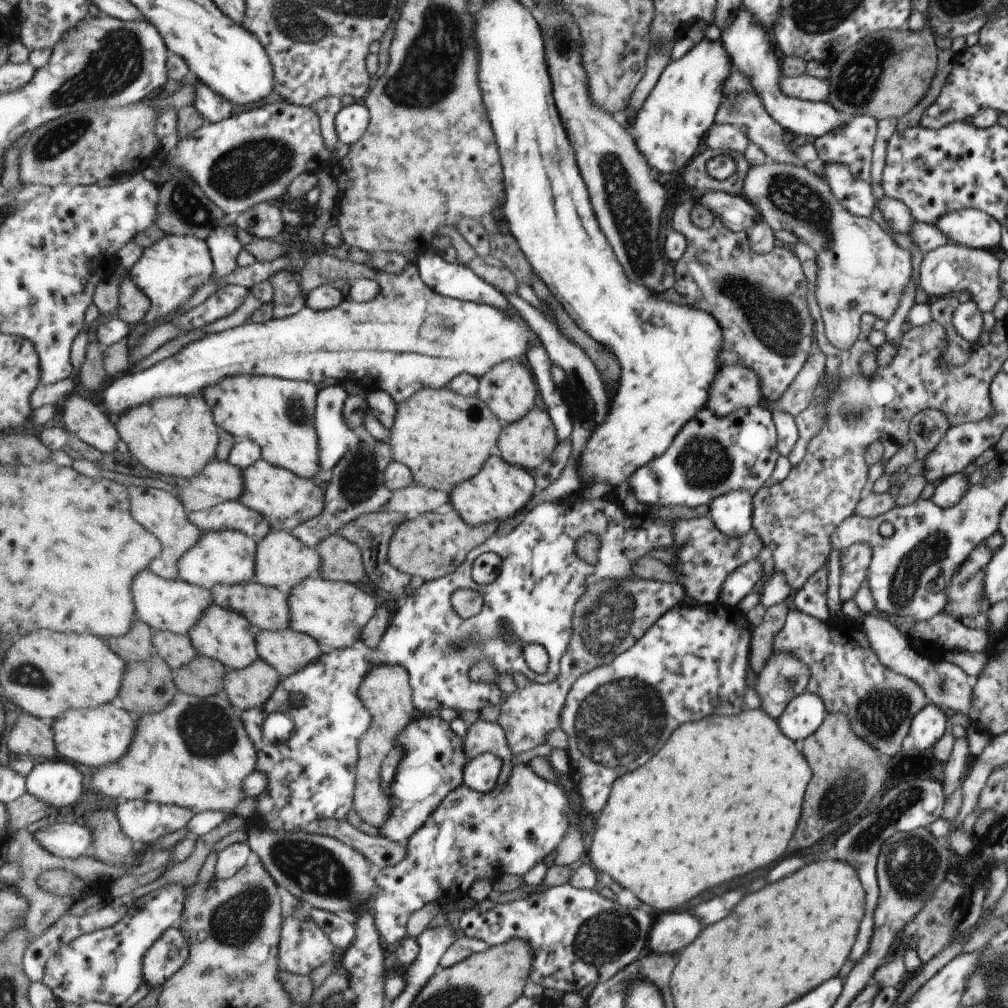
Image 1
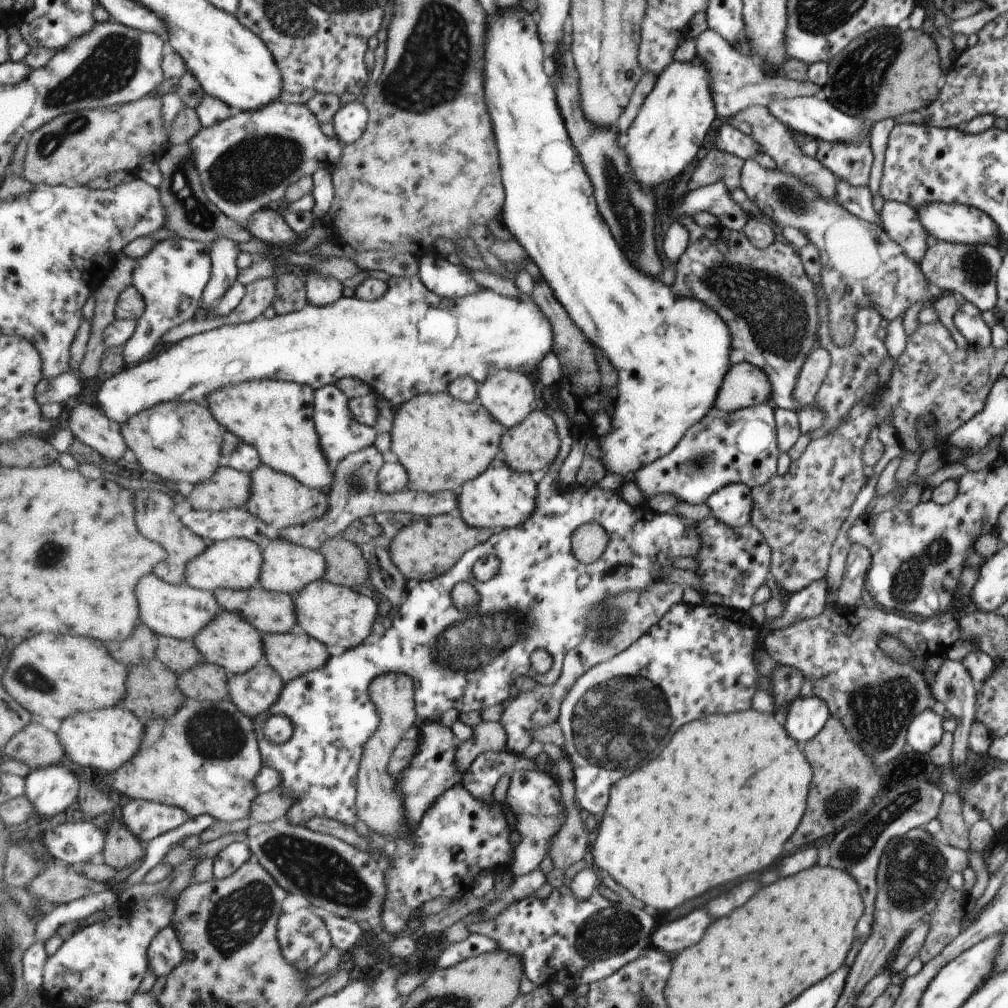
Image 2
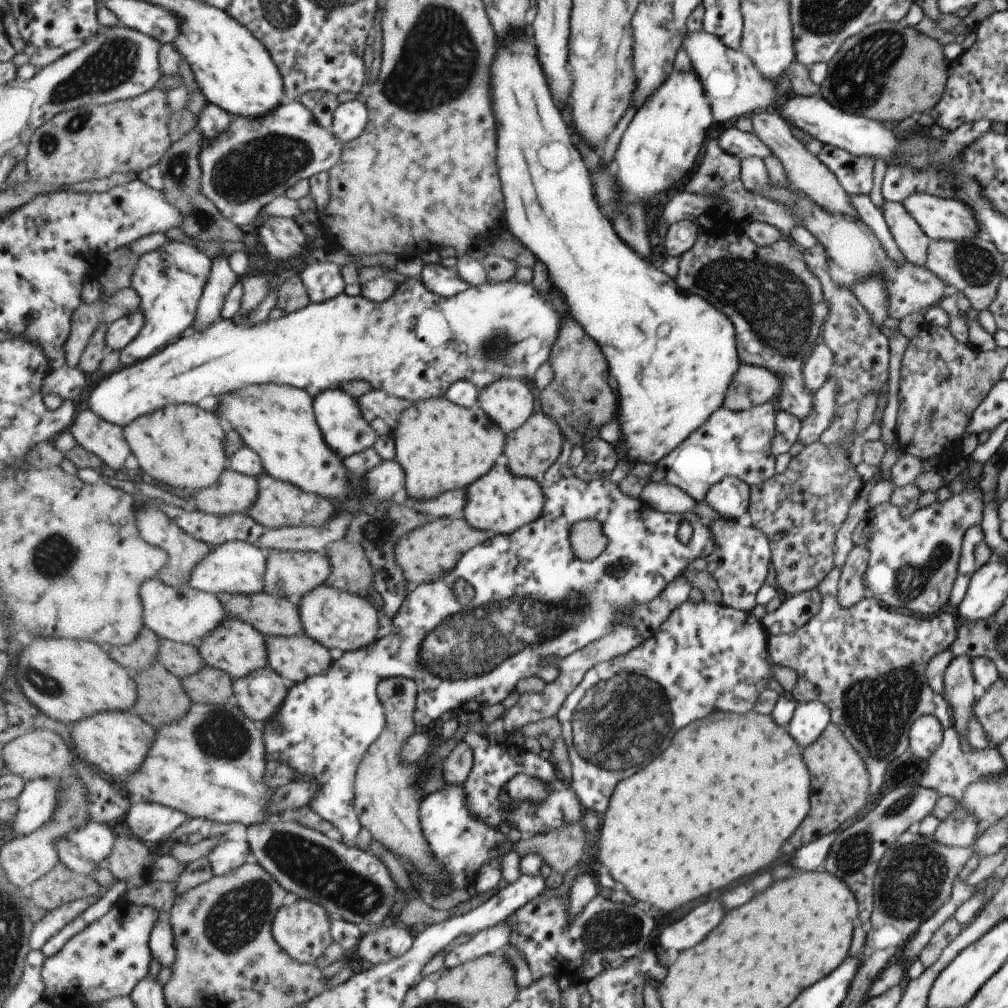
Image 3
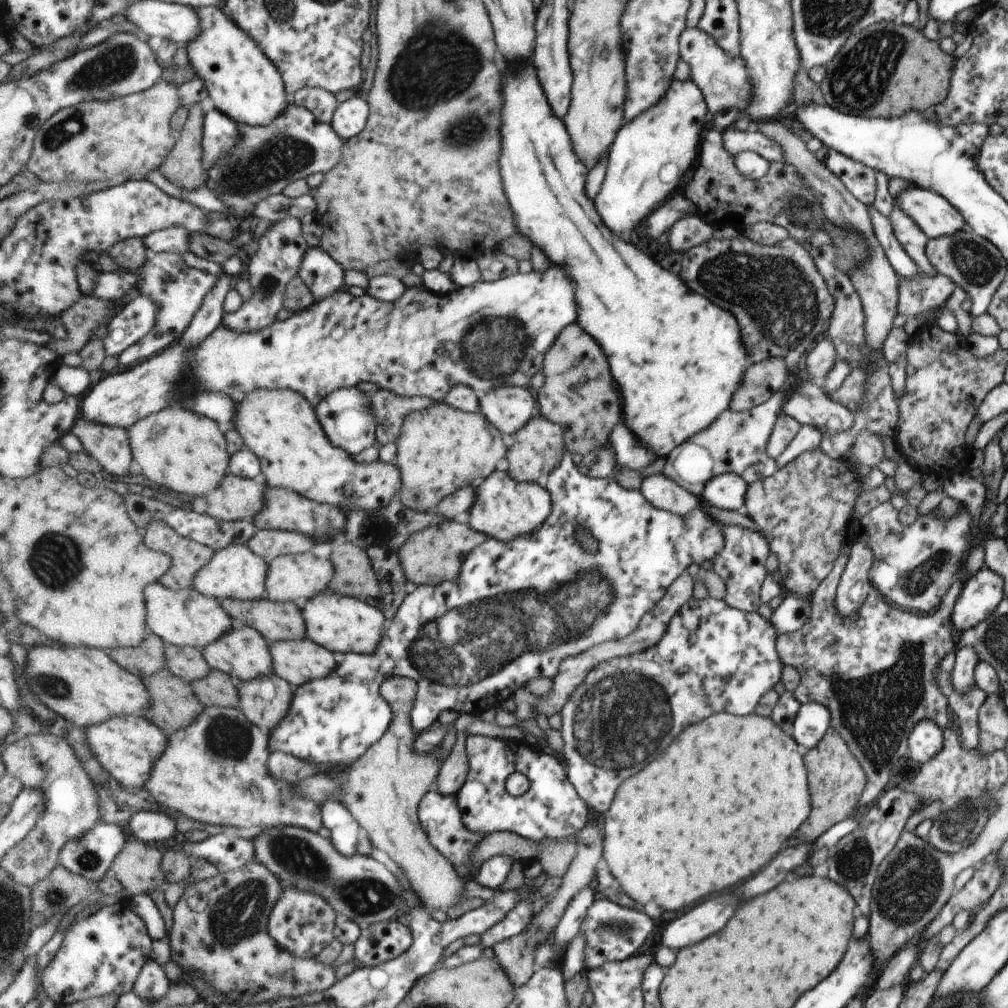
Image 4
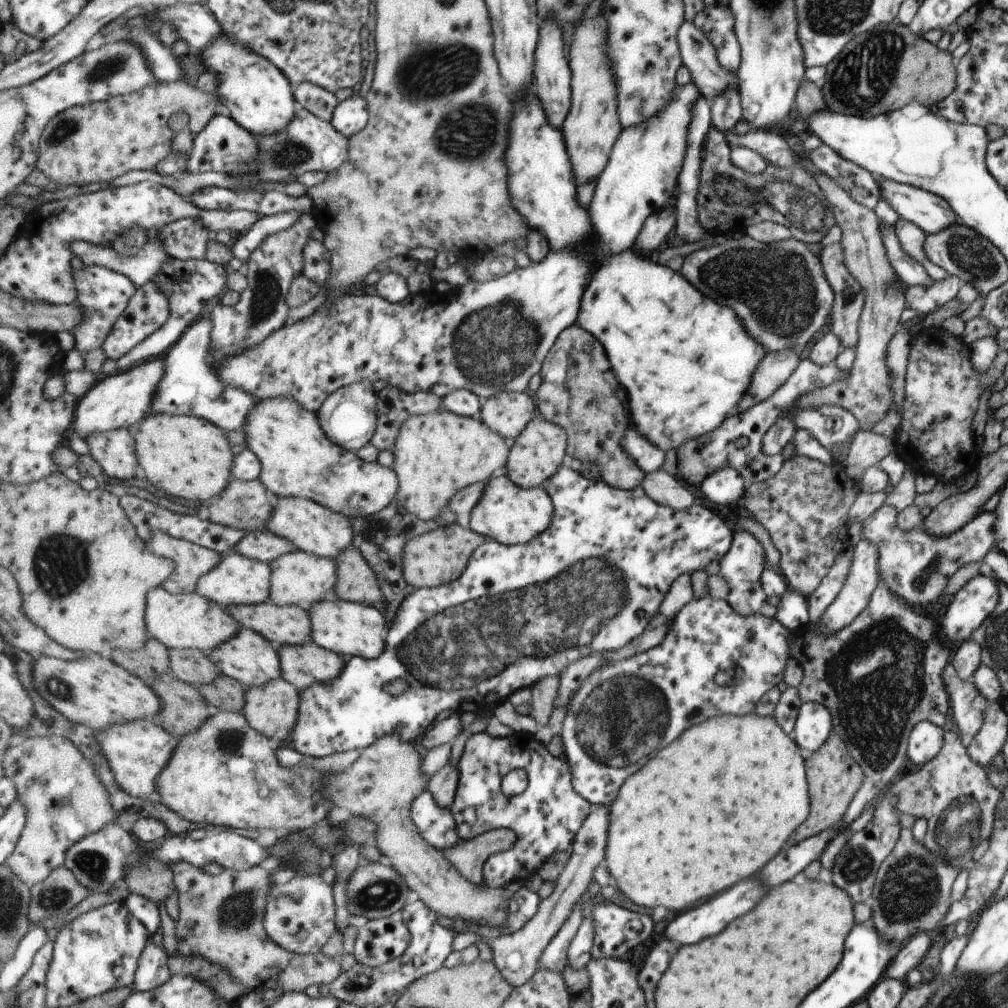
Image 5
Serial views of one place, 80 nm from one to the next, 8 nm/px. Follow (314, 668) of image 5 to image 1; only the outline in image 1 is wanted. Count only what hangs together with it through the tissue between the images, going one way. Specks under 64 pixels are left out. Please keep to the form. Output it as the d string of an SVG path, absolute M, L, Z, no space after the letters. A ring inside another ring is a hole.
M291 626L284 631L261 631L257 630L258 653L261 659L275 667L284 678L291 676L299 669L305 668L311 662L322 657L321 648L310 634L296 631Z

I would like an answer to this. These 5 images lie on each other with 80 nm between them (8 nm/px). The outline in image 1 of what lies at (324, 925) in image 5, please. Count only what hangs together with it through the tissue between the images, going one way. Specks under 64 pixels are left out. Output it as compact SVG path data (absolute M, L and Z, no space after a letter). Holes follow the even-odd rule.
M285 918L279 947L281 968L310 976L339 955L334 942L316 922Z

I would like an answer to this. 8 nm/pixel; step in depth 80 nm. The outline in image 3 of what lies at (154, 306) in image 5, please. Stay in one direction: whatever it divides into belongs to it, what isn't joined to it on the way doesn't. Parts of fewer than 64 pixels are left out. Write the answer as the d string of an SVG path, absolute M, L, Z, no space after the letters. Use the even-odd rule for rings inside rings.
M143 310L112 322L106 334L106 346L113 350L122 351L138 337L144 324Z

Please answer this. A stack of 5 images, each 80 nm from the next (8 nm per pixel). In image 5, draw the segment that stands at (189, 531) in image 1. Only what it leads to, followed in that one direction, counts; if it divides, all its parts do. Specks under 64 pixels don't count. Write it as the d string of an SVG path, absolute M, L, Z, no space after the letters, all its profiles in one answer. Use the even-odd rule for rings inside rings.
M155 531L149 547L155 554L176 562L177 570L163 584L174 595L195 593L198 580L215 569L223 557L213 549L171 536L167 531Z

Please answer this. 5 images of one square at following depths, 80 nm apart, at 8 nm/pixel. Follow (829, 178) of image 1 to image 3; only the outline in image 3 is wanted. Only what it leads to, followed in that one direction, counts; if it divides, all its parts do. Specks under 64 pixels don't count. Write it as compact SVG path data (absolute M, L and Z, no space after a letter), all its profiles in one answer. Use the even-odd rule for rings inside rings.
M849 195L848 198L850 199L850 205L856 210L856 216L879 238L887 256L895 262L902 263L905 261L902 251L898 249L890 235L882 211L871 202L869 195Z

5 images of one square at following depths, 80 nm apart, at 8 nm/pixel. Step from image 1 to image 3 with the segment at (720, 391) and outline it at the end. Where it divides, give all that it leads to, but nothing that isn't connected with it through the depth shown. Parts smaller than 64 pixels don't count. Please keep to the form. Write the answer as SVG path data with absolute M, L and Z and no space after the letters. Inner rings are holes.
M742 363L741 370L737 370L726 390L721 407L742 411L774 400L779 392L778 378L766 368Z

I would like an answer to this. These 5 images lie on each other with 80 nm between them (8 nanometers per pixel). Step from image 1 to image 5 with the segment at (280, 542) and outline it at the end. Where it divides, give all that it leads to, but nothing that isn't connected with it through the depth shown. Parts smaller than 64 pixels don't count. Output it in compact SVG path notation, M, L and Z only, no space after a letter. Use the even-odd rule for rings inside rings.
M299 550L279 557L270 565L272 568L271 602L279 606L299 605L309 609L316 602L334 597L334 588L338 584L338 566L334 559Z

